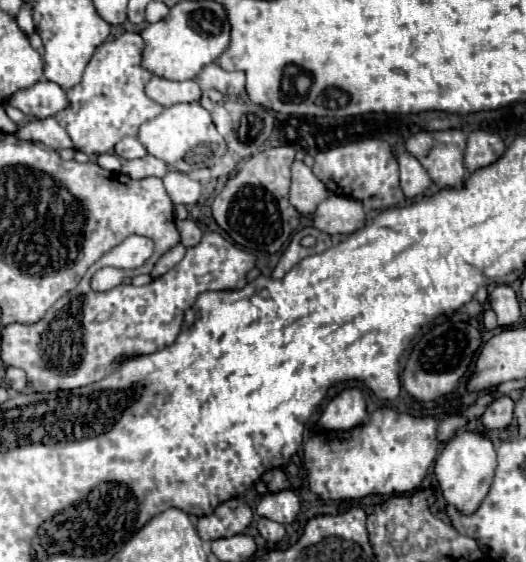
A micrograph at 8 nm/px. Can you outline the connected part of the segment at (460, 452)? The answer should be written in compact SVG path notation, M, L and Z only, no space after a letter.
M460 431L450 441L446 441L444 447L440 449L440 455L436 457L436 467L434 467L446 503L454 505L462 515L470 515L480 507L492 485L494 469L496 469L494 445L490 443L488 437L470 431Z

